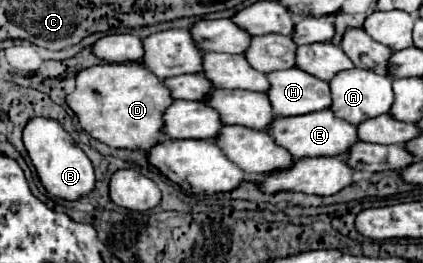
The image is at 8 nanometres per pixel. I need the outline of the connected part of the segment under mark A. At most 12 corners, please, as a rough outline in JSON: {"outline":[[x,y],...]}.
{"outline":[[353,68],[337,74],[331,110],[361,124],[387,114],[391,78]]}

